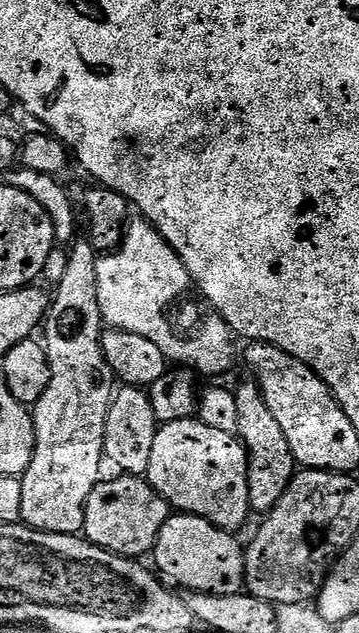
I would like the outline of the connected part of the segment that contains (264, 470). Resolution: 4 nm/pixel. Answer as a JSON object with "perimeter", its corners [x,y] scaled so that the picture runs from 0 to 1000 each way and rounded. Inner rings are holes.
{"perimeter":[[[696,599],[657,615],[657,649],[669,654],[660,689],[685,705],[685,720],[696,724],[691,738],[691,788],[696,803],[710,812],[738,814],[780,795],[791,776],[802,776],[811,757],[825,746],[825,730],[813,719],[813,706],[791,687],[791,675],[769,656],[758,656],[758,643],[747,643],[741,624],[716,600]]]}

